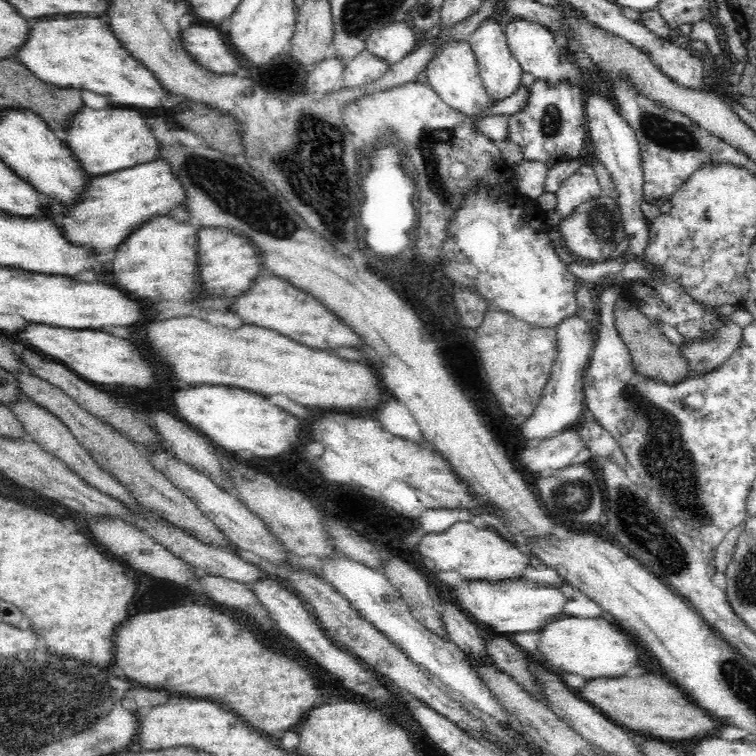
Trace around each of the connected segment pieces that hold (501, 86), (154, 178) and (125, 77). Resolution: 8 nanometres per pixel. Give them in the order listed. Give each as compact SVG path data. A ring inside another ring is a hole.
M500 17L488 18L486 22L482 22L482 26L466 38L477 58L479 76L482 77L486 93L494 102L505 100L519 90L523 72L508 46L504 32L505 26L500 22Z
M162 159L139 164L127 169L122 169L110 174L98 175L85 186L81 200L76 205L63 205L65 215L56 213L46 214L52 218L62 231L66 232L65 238L69 242L77 243L78 246L93 247L94 254L104 254L110 249L117 247L124 239L128 238L134 230L138 230L143 222L149 221L158 215L168 215L172 208L185 210L185 187L181 185L181 179L173 173L172 166Z
M76 15L38 18L38 20L34 20L34 30L30 30L30 38L26 40L25 45L21 46L21 49L17 50L14 59L29 68L34 76L47 84L66 89L94 92L106 97L112 106L124 104L124 107L138 109L158 108L162 107L163 99L176 96L170 95L170 92L158 83L153 71L148 70L141 62L138 62L138 59L134 58L121 45L105 19Z

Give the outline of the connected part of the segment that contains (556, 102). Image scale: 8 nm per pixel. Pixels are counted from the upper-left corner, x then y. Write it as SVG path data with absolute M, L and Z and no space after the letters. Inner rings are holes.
M544 80L532 84L527 105L520 112L507 116L507 138L518 144L524 159L546 163L551 169L559 162L580 157L587 130L587 96L582 89L582 85L564 83L564 80L556 85L548 85Z

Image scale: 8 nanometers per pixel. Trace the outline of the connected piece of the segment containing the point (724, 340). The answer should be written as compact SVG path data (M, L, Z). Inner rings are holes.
M724 321L722 328L718 330L712 338L705 341L695 341L694 339L685 339L684 344L678 344L681 355L689 362L689 370L692 373L689 376L706 374L707 372L716 370L728 357L741 345L742 328L732 321Z

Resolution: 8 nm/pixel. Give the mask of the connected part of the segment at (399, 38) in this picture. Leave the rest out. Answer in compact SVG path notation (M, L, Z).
M410 20L388 23L380 28L375 28L366 38L366 49L374 56L389 63L391 67L404 56L410 54L418 45L420 36L410 25Z

